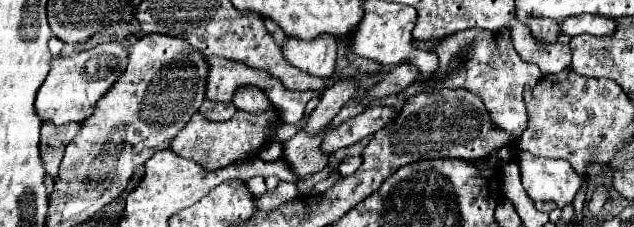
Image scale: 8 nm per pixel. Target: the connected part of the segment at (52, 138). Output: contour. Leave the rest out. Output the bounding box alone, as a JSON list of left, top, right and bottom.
[41,122,81,178]

